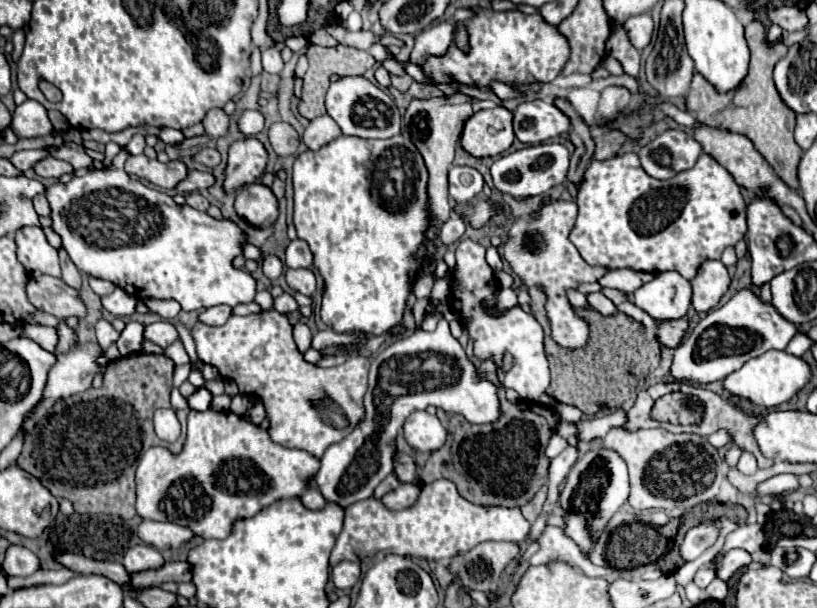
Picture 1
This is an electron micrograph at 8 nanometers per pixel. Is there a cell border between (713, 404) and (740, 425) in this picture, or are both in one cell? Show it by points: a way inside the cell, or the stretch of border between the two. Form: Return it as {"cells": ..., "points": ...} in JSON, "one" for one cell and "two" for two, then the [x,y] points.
{"cells":"one","points":[[729,413]]}

